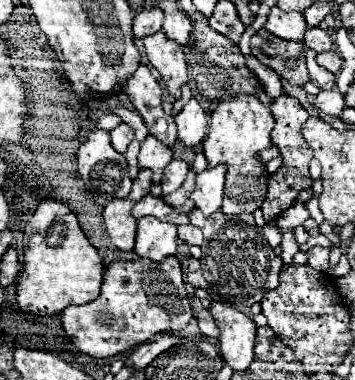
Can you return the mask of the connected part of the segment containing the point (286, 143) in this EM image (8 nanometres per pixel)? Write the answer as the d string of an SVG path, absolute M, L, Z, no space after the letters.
M280 95L280 97L276 97L272 101L270 111L272 111L274 119L276 119L276 125L272 129L272 143L278 147L284 165L272 175L272 179L268 183L268 197L262 203L262 213L264 213L266 221L276 219L282 211L286 211L296 201L296 197L298 197L298 193L302 189L312 185L312 179L310 179L310 173L308 173L308 163L314 157L312 149L306 145L306 141L302 139L302 133L300 133L304 121L310 117L308 111L300 105L300 101L290 97L290 95Z

